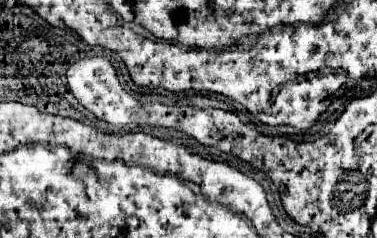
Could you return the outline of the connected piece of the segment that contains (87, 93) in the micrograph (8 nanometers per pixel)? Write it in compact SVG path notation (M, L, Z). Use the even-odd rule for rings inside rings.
M84 57L80 61L76 61L74 65L70 65L68 73L68 87L72 91L72 95L88 109L92 111L98 119L110 123L110 125L128 125L132 123L132 97L122 89L120 81L116 79L116 71L112 67L112 63L106 57ZM82 73L86 73L82 77Z

